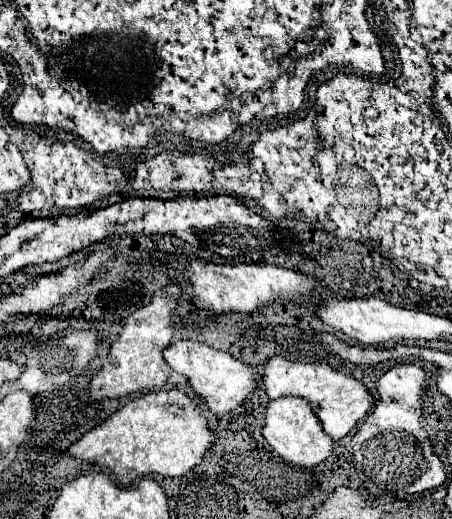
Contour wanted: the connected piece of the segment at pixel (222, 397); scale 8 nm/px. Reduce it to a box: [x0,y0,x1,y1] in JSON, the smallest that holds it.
[163,340,257,414]

